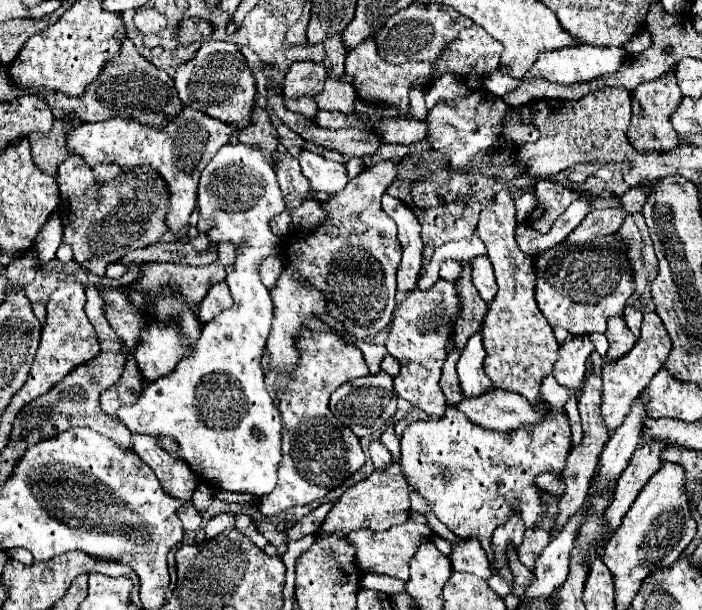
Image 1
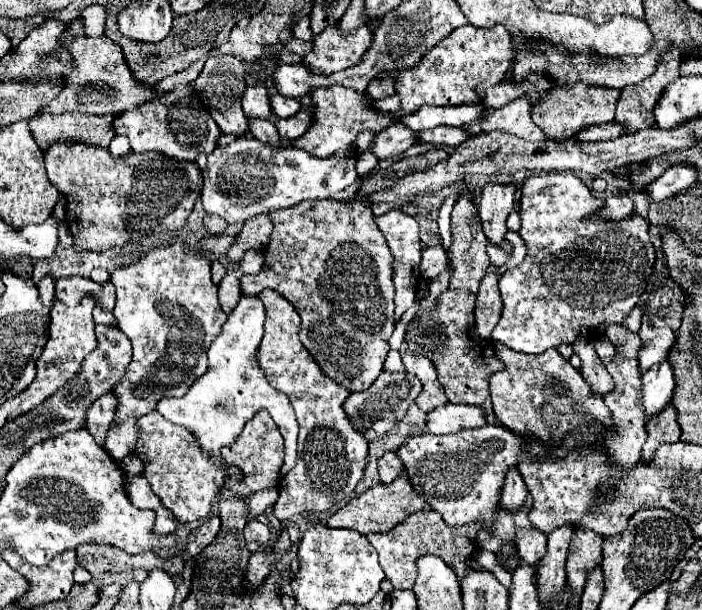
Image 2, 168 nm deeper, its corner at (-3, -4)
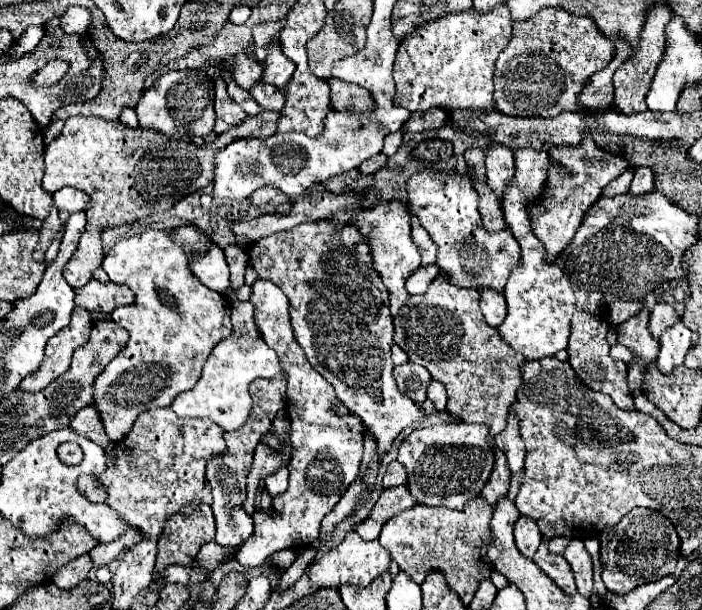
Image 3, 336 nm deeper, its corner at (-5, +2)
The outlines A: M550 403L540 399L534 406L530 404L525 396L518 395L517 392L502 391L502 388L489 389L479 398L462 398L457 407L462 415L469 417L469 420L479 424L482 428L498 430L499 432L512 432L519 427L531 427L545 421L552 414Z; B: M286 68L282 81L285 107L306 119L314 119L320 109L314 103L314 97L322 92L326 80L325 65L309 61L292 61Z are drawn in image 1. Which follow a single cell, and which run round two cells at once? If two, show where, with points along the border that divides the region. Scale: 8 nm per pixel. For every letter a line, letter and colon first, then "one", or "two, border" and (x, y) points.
A: one
B: two, border (313, 97), (301, 96), (286, 101)

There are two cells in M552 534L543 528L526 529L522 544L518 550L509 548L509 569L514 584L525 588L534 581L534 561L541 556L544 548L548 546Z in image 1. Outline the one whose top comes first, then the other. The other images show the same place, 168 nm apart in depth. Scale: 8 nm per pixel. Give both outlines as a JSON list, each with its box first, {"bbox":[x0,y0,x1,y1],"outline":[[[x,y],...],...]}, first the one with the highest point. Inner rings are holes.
[{"bbox":[516,528,552,571],"outline":[[[543,528],[526,529],[522,544],[516,550],[522,564],[534,571],[534,561],[541,556],[541,552],[548,546],[551,539],[552,534]]]},{"bbox":[508,548,534,588],"outline":[[[509,548],[508,560],[510,573],[512,573],[511,579],[514,581],[514,584],[525,588],[526,585],[530,585],[534,581],[534,571],[529,570],[522,564],[515,549]]]}]

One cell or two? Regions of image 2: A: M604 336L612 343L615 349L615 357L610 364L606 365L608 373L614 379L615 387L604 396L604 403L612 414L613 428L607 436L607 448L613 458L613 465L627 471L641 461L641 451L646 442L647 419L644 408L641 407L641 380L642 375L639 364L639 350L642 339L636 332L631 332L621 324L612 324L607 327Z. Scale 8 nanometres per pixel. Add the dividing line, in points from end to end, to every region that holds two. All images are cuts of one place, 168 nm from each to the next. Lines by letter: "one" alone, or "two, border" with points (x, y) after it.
A: one

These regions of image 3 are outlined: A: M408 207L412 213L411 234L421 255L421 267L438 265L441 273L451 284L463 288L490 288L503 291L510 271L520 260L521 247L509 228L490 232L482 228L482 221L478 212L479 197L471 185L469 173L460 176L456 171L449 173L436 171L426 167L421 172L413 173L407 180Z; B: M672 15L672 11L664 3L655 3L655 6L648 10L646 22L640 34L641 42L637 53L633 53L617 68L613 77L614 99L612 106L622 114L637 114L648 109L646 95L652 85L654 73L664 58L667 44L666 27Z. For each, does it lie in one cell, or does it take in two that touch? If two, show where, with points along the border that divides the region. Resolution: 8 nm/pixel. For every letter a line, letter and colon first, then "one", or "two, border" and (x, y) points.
A: two, border (412, 216), (418, 220), (418, 223), (436, 244), (436, 263)
B: one

